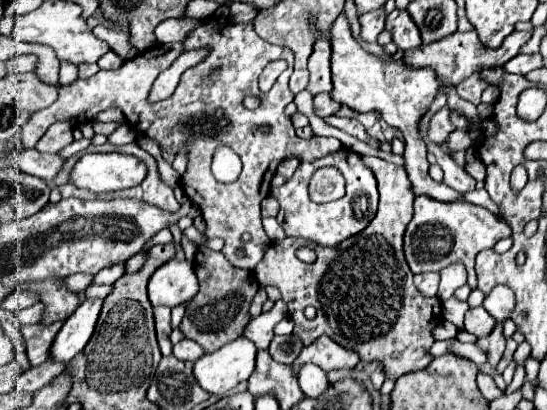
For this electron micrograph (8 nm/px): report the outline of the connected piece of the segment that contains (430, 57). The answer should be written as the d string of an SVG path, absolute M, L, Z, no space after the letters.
M455 31L449 37L443 37L441 41L429 43L429 45L421 45L417 49L411 49L405 53L403 61L407 65L415 65L415 67L431 67L435 69L439 81L449 81L453 85L461 83L463 79L467 79L473 71L479 71L483 67L503 67L509 59L513 59L515 55L519 55L521 47L531 39L531 31L513 31L499 49L487 49L481 45L481 41L477 39L475 31Z

